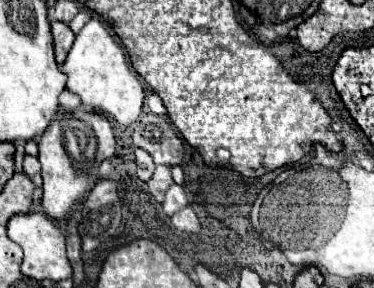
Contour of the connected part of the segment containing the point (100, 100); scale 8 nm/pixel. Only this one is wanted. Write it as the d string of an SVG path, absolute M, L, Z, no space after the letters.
M93 16L77 34L67 60L61 66L61 72L67 74L67 90L77 94L85 106L93 106L103 114L115 118L123 126L131 126L143 110L143 86L135 76L131 64L125 58L121 44L107 32L103 22Z

